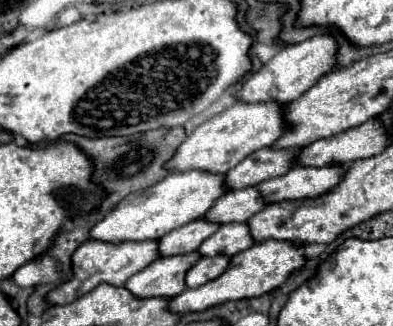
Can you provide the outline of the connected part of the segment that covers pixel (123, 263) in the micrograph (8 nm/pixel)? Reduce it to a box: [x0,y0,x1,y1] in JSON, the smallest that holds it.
[48,239,160,305]

